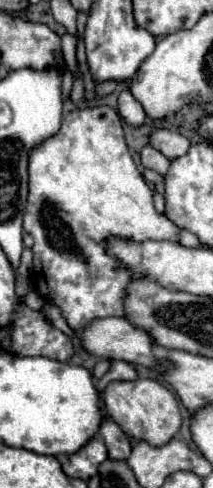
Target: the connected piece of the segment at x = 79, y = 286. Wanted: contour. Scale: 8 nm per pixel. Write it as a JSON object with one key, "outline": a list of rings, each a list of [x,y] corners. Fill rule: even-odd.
{"outline":[[[77,108],[63,116],[61,128],[43,140],[29,154],[29,200],[23,216],[23,230],[33,236],[33,276],[37,292],[59,306],[63,318],[73,330],[83,330],[93,318],[123,316],[125,286],[135,278],[129,270],[119,268],[117,260],[105,254],[105,238],[121,236],[135,242],[167,238],[179,240],[179,228],[155,212],[151,190],[129,156],[121,118],[113,108]]]}

